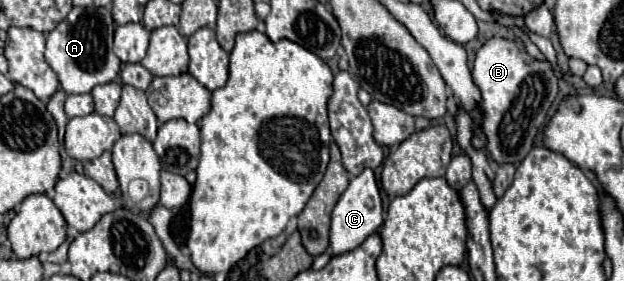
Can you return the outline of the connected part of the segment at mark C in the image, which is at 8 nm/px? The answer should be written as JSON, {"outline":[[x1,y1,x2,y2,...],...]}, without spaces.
{"outline":[[363,169,361,175,353,177,349,181,349,187,337,201,333,209,333,221,331,221,331,249,335,255,341,255,345,251,351,251,359,247,371,233,375,233,383,223,383,205,379,195,379,185,375,179,373,169]]}

